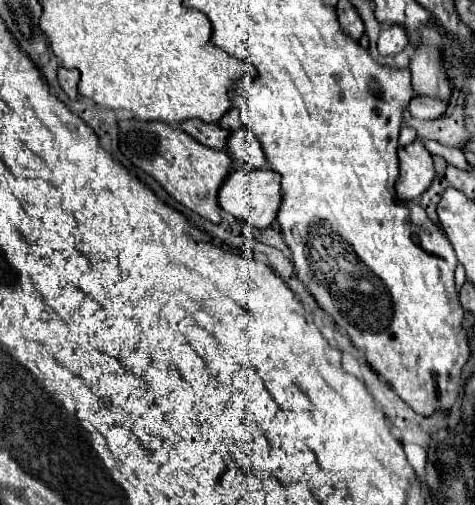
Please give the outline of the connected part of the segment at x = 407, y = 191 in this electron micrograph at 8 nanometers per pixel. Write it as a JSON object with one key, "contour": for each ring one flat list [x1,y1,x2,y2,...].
{"contour":[[414,141,408,147,398,149,400,177,396,179,396,195,400,201,416,201,434,181,432,155,422,143]]}

